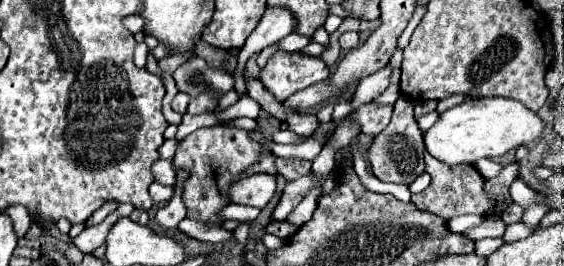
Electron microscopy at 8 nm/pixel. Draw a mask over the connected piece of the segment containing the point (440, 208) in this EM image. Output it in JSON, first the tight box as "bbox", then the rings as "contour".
{"bbox":[412,152,494,220],"contour":[[[428,152],[424,154],[426,160],[426,172],[432,176],[430,186],[412,196],[412,204],[418,210],[424,212],[432,212],[444,220],[450,220],[454,216],[462,216],[462,214],[476,214],[476,216],[486,216],[488,210],[494,206],[494,202],[486,196],[484,192],[484,178],[482,174],[468,164],[460,164],[460,166],[448,166],[436,158],[432,158]]]}

